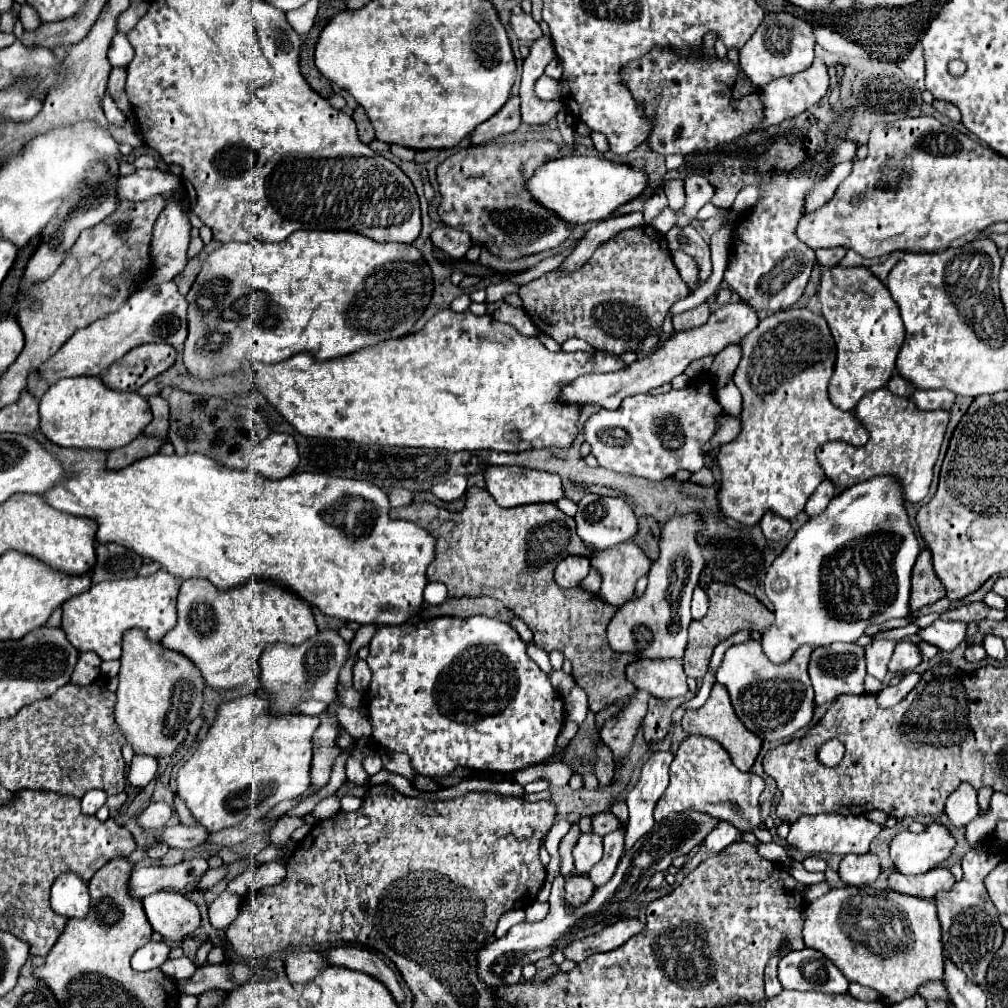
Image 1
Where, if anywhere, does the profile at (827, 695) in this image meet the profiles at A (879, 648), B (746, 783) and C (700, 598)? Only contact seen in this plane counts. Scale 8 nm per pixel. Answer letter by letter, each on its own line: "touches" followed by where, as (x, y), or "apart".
A: touches (865, 660)
B: apart
C: apart

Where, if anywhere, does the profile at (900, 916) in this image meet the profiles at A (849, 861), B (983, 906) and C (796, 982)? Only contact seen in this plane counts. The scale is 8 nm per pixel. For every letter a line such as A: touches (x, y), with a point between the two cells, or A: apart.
A: touches (859, 885)
B: touches (939, 928)
C: touches (830, 961)

